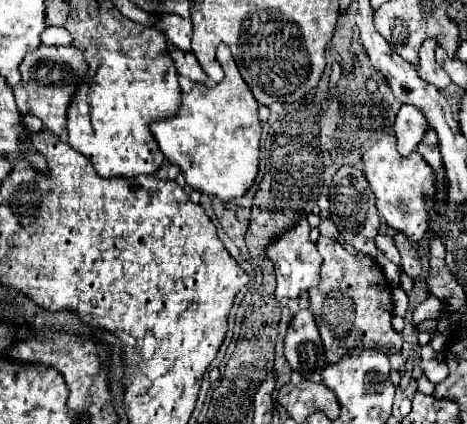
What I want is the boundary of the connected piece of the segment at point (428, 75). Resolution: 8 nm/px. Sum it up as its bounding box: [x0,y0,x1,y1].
[416,37,450,89]

